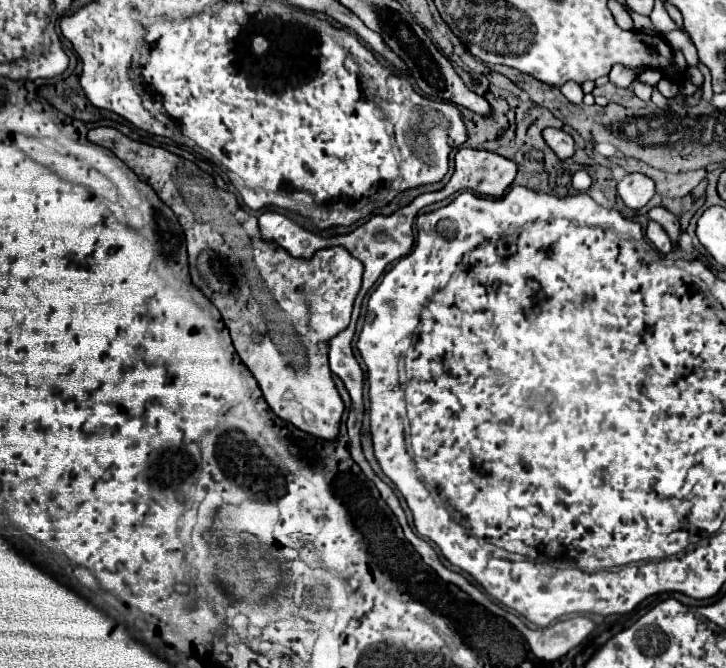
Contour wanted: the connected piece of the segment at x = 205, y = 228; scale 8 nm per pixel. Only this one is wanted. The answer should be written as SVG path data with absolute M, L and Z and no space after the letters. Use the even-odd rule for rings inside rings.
M110 126L92 128L88 140L112 150L142 182L152 186L164 202L170 196L180 196L186 202L186 206L170 208L186 234L192 280L198 288L206 290L206 284L196 270L196 256L200 250L216 250L236 266L236 280L240 284L238 296L222 296L222 302L214 302L214 306L224 314L234 348L262 388L268 406L284 420L290 410L296 428L318 438L336 440L340 434L344 402L328 368L324 350L328 342L318 342L318 330L312 326L308 326L306 332L306 320L304 326L296 324L294 330L290 330L290 322L294 314L298 314L298 302L310 310L310 316L312 306L316 308L316 304L318 308L324 308L326 314L332 314L330 318L344 318L342 314L350 314L350 296L356 298L362 284L362 262L350 256L344 246L316 250L312 258L294 258L276 242L264 240L258 218L244 212L232 192L214 186L210 174L202 172L194 162L180 156L168 156L168 152L166 156L152 158L152 150L164 148L134 142Z

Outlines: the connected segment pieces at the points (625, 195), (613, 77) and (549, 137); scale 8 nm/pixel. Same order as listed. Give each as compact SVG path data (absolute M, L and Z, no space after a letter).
M626 174L616 188L630 210L640 210L654 196L654 182L644 174Z
M616 64L616 66L612 66L608 78L610 78L612 84L616 84L616 86L620 86L620 88L628 88L628 86L632 84L632 80L634 80L642 70L644 70L644 68L638 68L638 70L626 70L624 66Z
M546 128L542 132L542 138L546 140L546 144L554 150L554 154L560 160L568 160L574 154L574 140L572 136L568 136L564 130L558 128Z

